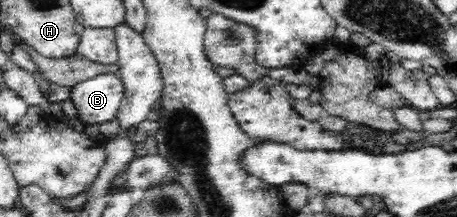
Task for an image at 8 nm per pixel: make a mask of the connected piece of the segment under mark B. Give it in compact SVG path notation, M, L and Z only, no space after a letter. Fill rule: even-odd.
M101 74L93 80L78 82L70 90L77 117L91 131L117 117L123 95L124 86L119 74Z

